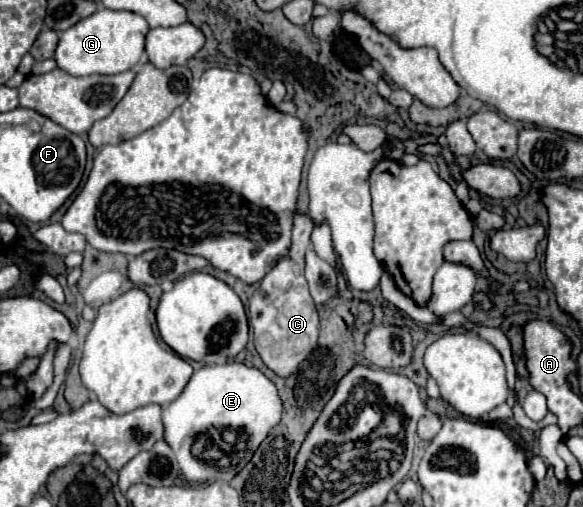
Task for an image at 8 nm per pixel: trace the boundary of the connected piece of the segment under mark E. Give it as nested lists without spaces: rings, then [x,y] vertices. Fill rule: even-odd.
[[[229,360],[225,364],[213,364],[203,366],[193,372],[191,380],[187,382],[185,390],[179,394],[177,400],[173,400],[169,406],[163,408],[163,424],[165,424],[165,440],[173,448],[179,468],[185,474],[189,482],[207,482],[217,478],[217,470],[211,470],[193,454],[193,442],[197,440],[197,434],[203,430],[215,428],[235,428],[235,430],[249,430],[249,448],[245,452],[245,458],[237,464],[237,470],[245,466],[253,452],[259,448],[259,444],[269,436],[269,432],[281,422],[283,416],[283,404],[279,398],[279,392],[275,384],[257,368],[247,366],[237,360]]]

